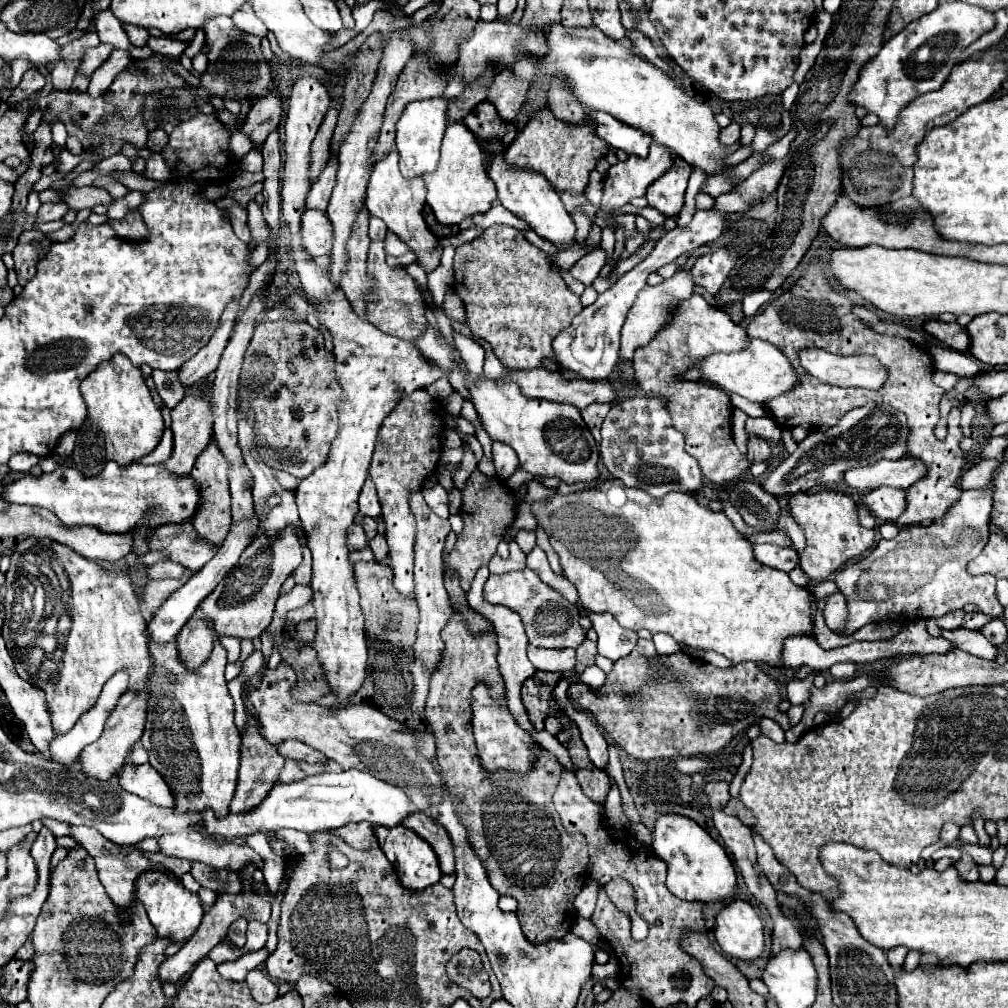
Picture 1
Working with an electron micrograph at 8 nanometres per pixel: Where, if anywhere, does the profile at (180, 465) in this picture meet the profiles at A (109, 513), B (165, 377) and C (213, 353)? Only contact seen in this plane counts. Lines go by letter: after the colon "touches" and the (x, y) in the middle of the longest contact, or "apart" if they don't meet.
A: touches (172, 473)
B: touches (180, 399)
C: touches (195, 382)

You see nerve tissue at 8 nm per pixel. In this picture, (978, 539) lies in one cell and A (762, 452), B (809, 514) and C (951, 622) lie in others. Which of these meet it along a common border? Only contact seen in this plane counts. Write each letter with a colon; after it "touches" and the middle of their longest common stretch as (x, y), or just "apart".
A: apart
B: touches (850, 561)
C: touches (949, 613)

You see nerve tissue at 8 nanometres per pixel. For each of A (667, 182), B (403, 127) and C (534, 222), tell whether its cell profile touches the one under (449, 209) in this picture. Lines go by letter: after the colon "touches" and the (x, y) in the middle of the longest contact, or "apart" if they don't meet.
A: apart
B: touches (439, 151)
C: touches (492, 180)

